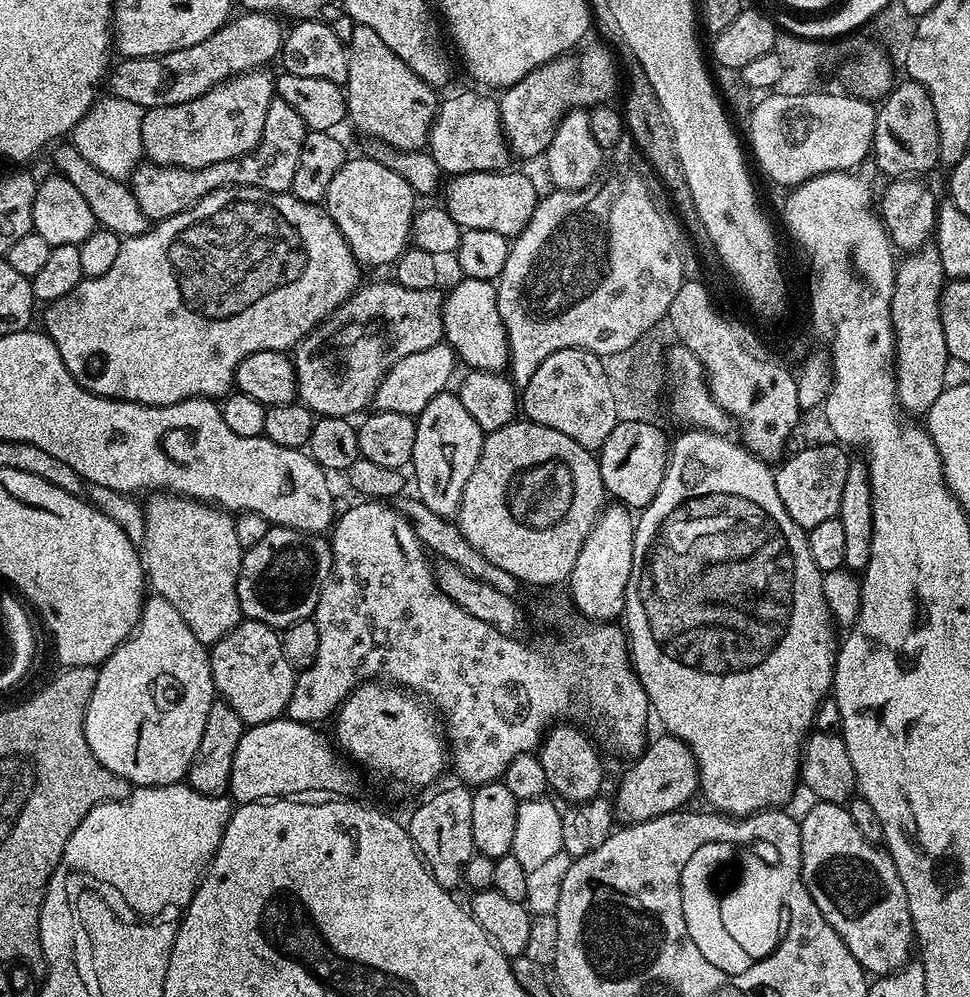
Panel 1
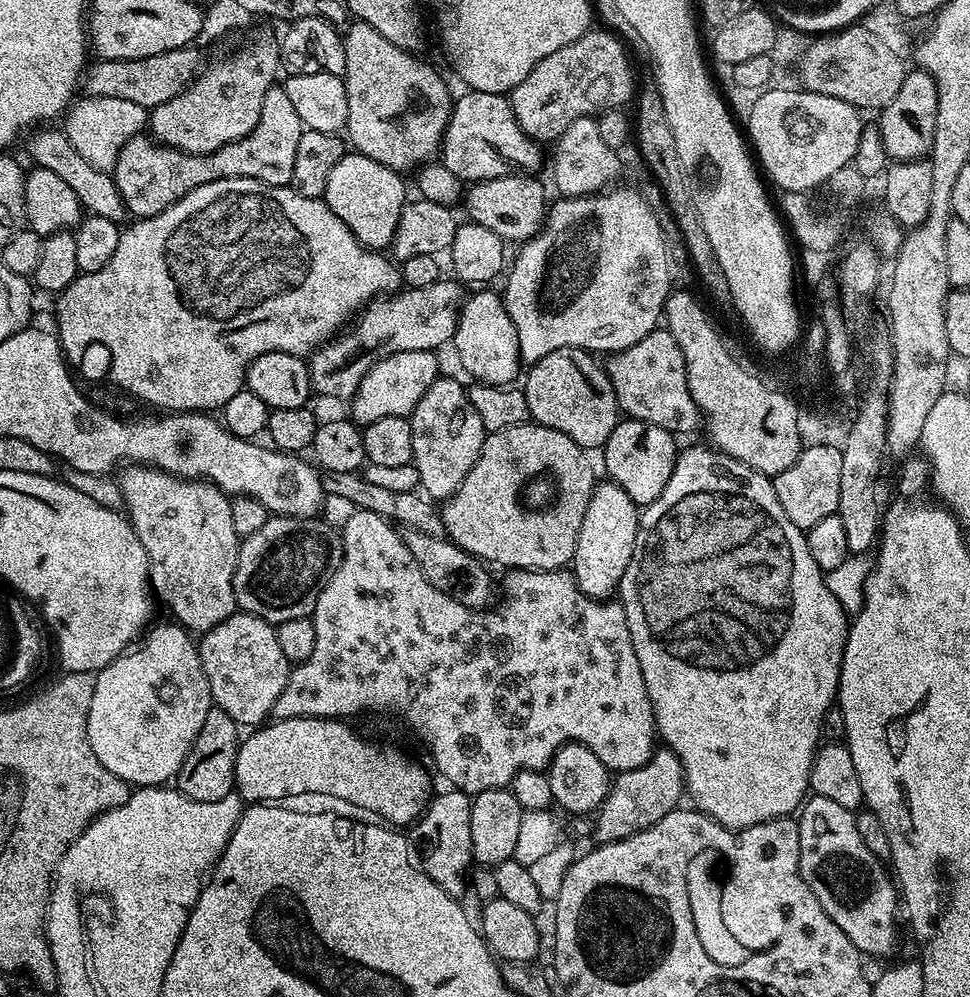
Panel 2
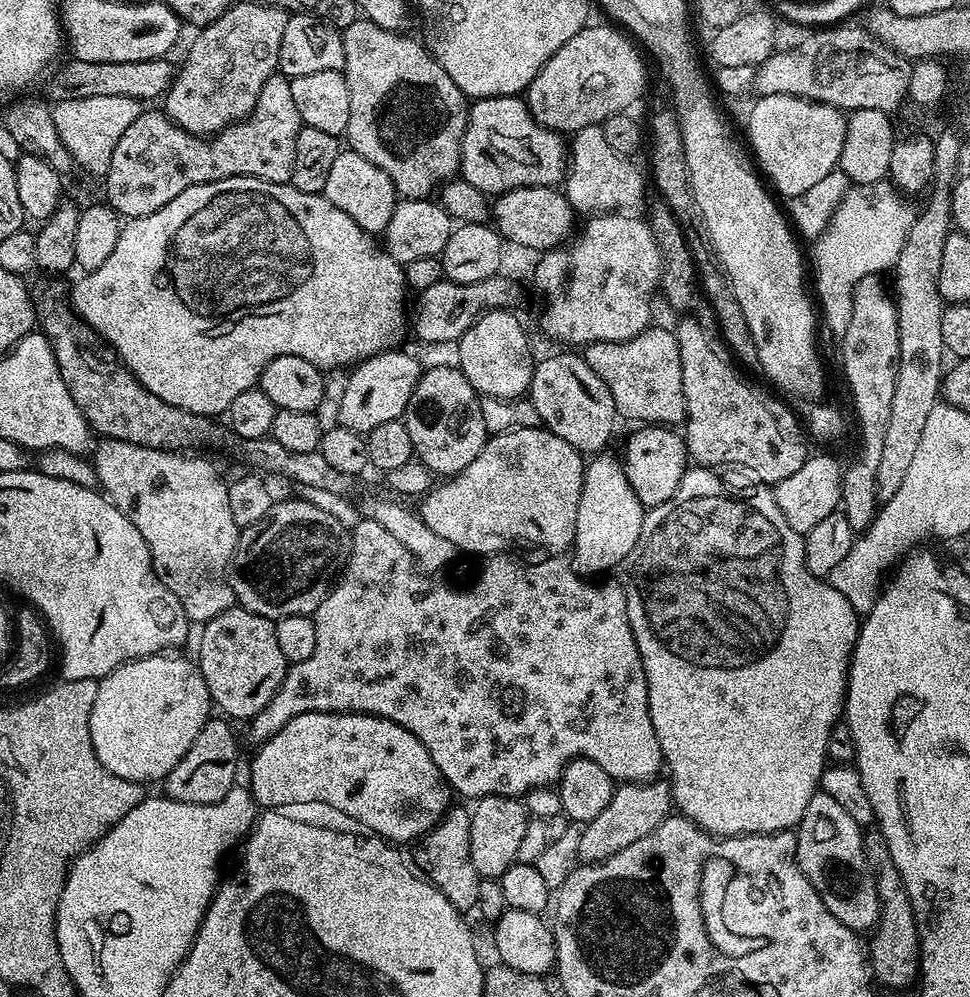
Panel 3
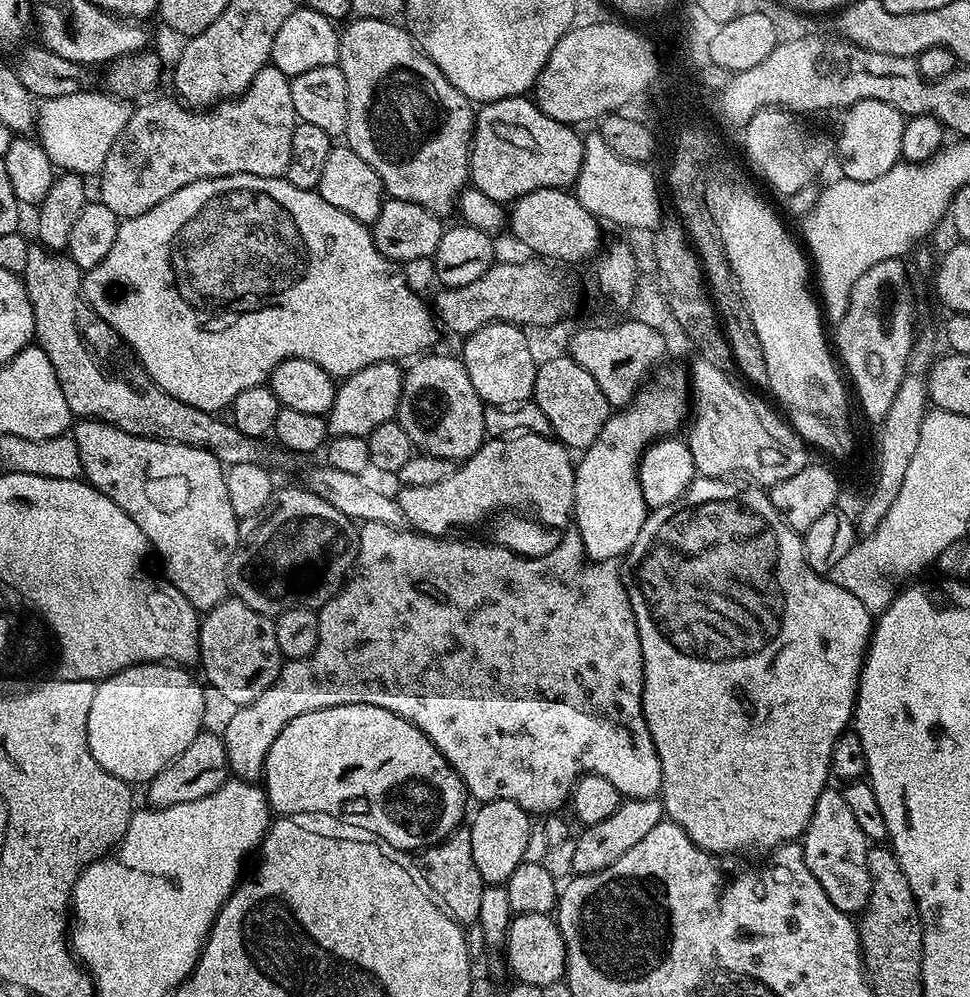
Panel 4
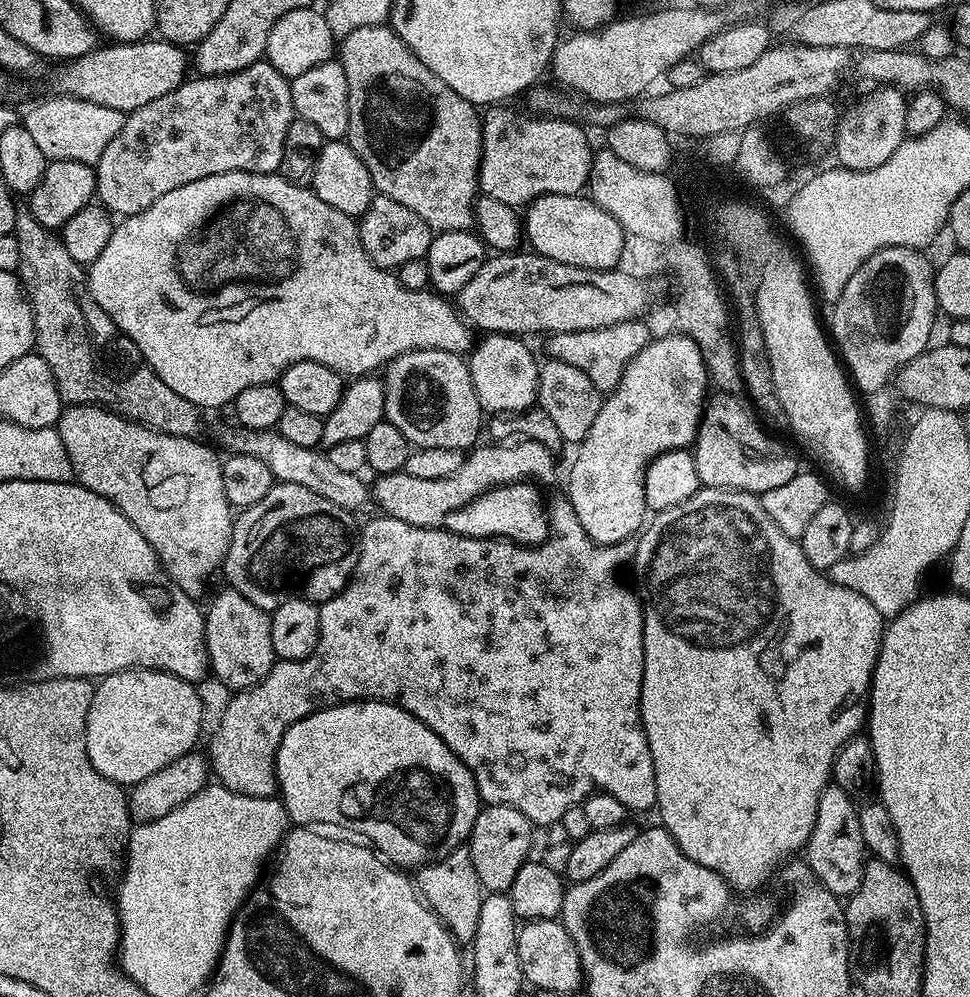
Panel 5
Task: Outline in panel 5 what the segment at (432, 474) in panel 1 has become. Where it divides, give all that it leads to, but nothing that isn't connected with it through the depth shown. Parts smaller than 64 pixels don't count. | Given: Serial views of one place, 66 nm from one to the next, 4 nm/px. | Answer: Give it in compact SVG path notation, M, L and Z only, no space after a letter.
M410 350L388 361L382 379L387 423L398 426L409 444L468 450L481 439L482 409L463 355L446 350Z

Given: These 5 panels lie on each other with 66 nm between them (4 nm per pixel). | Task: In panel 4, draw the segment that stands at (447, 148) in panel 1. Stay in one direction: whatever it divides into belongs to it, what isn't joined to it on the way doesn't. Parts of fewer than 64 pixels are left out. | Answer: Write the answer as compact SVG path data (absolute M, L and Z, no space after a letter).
M527 95L491 100L489 104L483 105L476 112L476 129L472 132L472 157L470 158L471 187L482 190L482 194L486 194L486 198L494 198L499 204L503 205L507 205L509 202L518 199L519 196L524 196L534 190L542 190L543 188L571 189L578 178L578 170L582 170L582 154L584 153L584 142L581 133L576 132L579 131L573 125L563 124L546 114L542 114L542 110L536 105L535 99L529 98Z

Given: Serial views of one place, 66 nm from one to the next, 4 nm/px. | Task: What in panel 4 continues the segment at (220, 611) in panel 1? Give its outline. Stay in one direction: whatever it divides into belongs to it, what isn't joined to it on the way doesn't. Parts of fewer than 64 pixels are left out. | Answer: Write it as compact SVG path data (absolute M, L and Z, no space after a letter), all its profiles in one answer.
M81 419L70 435L82 458L83 479L106 494L110 502L122 506L122 510L138 522L138 530L142 530L147 538L151 551L155 555L157 552L164 563L163 575L180 591L182 598L186 598L186 602L190 602L200 614L224 601L230 592L226 579L228 563L236 549L240 529L226 494L225 465L214 458L214 454L201 448L126 434L126 430L118 430L118 426L110 426L101 420Z

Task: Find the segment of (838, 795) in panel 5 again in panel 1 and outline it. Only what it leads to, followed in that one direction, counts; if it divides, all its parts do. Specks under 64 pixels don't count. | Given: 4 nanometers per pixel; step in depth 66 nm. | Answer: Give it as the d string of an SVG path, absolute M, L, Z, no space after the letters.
M813 803L813 808L805 814L800 825L800 876L804 880L810 898L822 910L822 918L834 926L834 930L846 942L850 954L858 958L865 972L873 977L889 976L903 964L909 963L914 952L914 933L906 886L898 878L892 857L883 847L871 844L854 826L847 807L843 804Z

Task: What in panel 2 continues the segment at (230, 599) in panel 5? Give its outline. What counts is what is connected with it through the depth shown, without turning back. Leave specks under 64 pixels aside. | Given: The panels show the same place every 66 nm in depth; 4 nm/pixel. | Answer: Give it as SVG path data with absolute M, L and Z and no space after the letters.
M237 610L226 622L218 622L218 626L203 633L198 647L213 705L226 710L238 725L263 725L272 715L278 694L286 690L290 671L286 654L278 646L275 627L254 614Z

